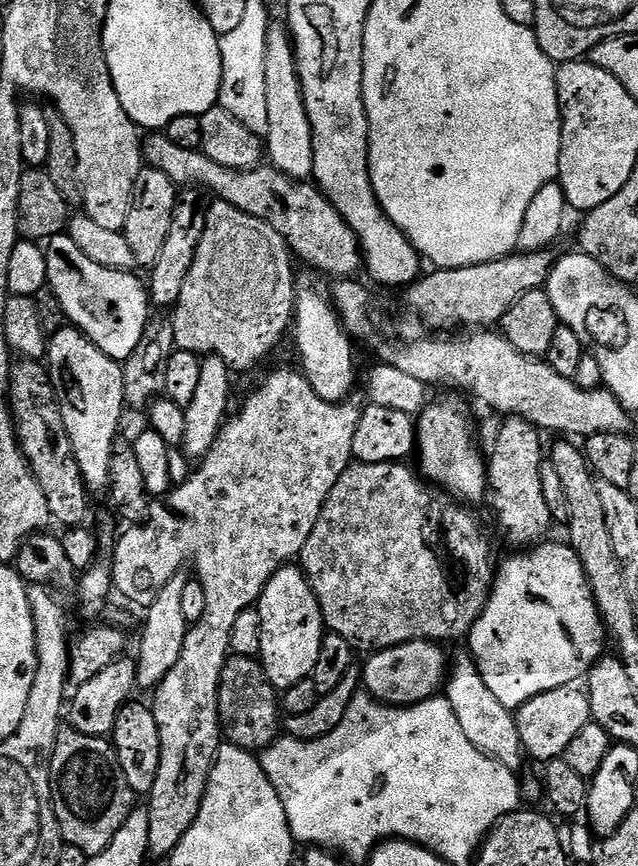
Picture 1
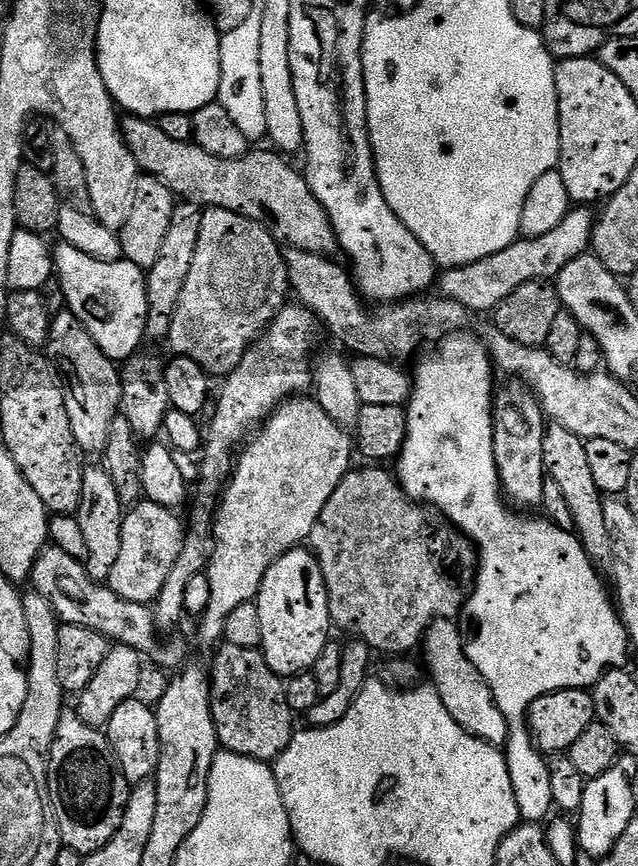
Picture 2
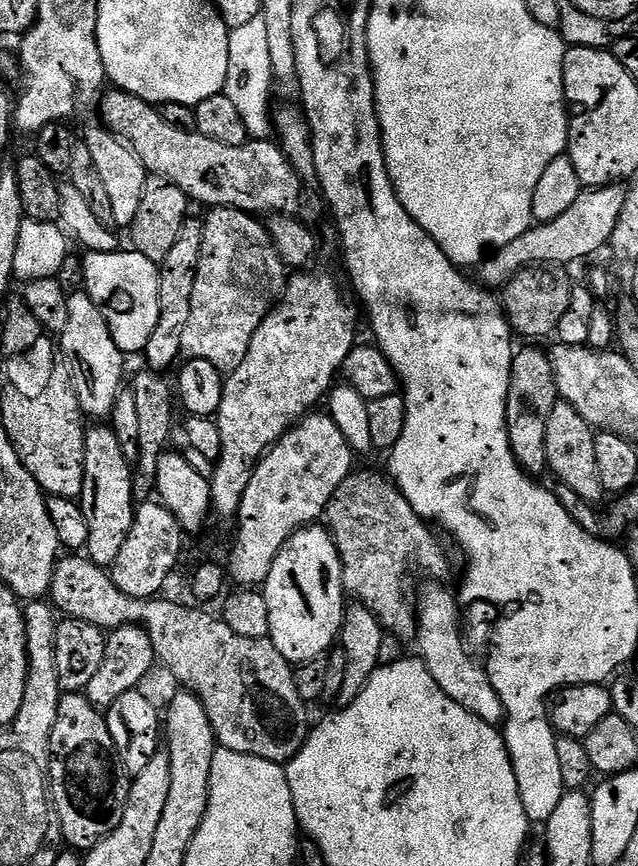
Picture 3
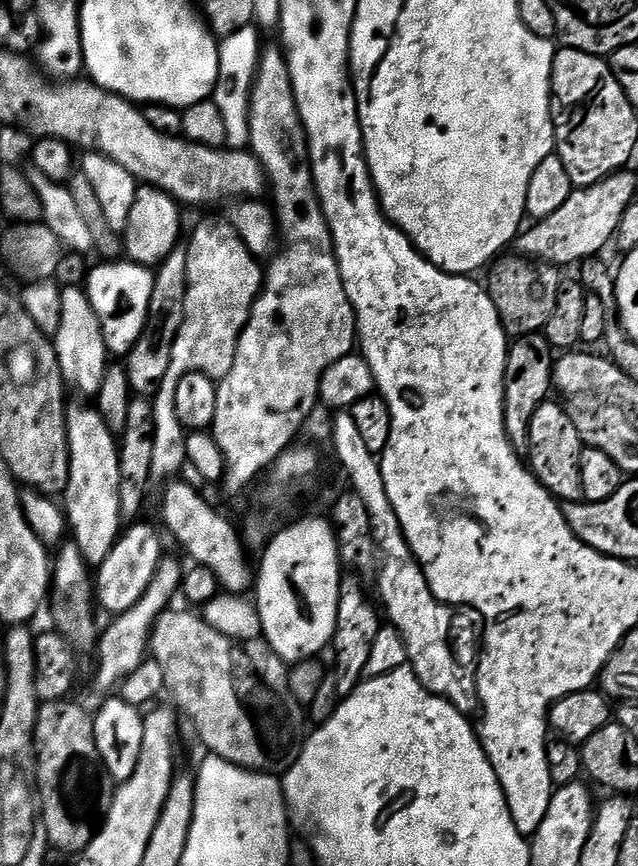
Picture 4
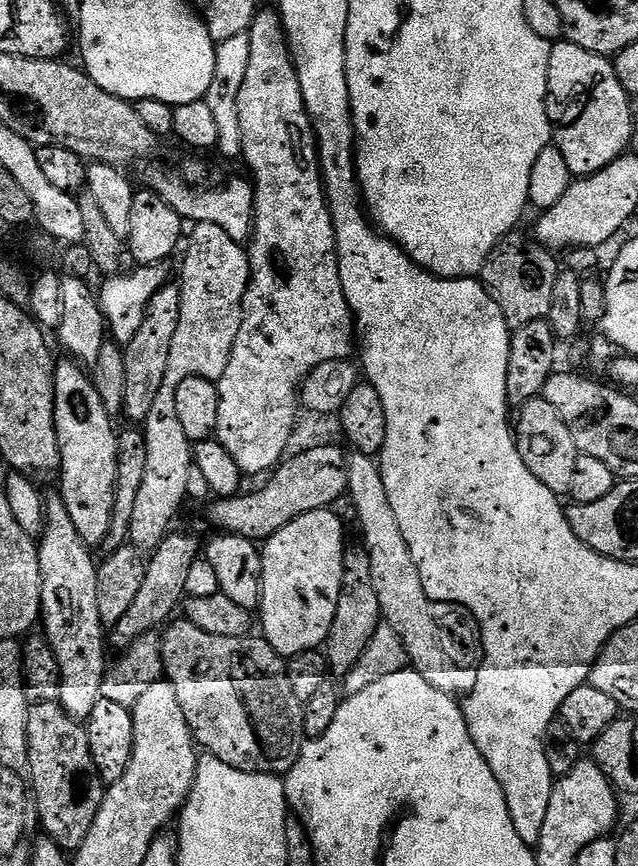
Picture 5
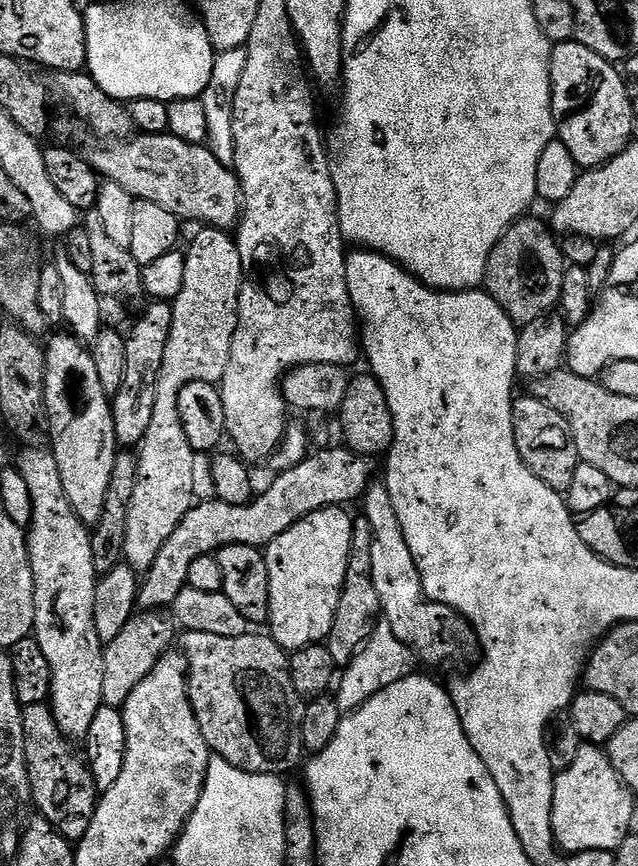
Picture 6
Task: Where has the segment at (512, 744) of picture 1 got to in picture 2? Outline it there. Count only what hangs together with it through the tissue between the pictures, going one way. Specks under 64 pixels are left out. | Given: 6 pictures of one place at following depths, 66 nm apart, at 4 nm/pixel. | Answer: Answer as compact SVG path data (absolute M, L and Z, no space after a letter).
M455 619L433 620L422 641L422 653L428 659L426 672L432 675L431 683L436 693L442 698L446 710L450 710L450 718L462 726L471 736L485 740L488 744L504 746L508 741L507 720L502 710L495 704L494 694L490 686L483 680L473 662L467 656L465 648L465 633L460 632Z

